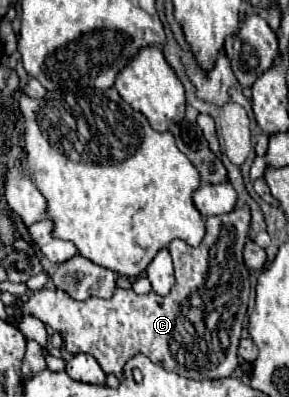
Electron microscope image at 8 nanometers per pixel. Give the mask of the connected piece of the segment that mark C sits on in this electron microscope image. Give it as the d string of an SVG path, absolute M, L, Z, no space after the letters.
M244 205L226 215L206 217L206 235L198 247L190 247L180 239L172 241L168 251L174 269L178 269L178 279L166 297L154 291L138 295L134 289L116 289L110 299L76 301L60 289L40 289L22 301L16 311L20 315L30 313L50 325L64 335L68 353L92 355L104 373L116 375L118 381L122 381L126 361L138 353L188 379L230 377L238 367L238 341L250 295L248 269L242 261L248 223L250 209Z

